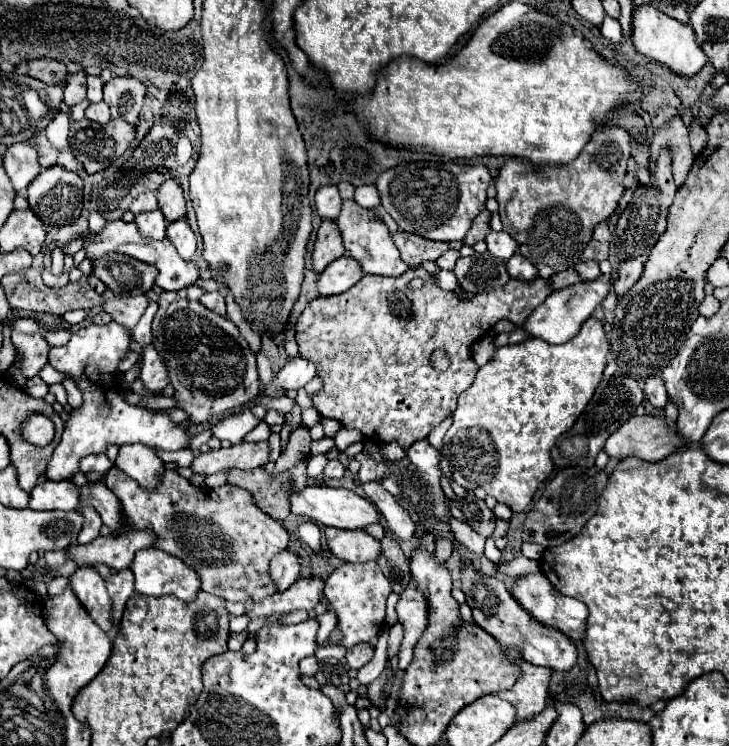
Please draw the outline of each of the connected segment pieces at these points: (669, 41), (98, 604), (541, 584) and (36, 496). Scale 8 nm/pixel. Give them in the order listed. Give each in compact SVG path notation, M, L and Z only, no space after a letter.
M651 5L635 9L631 41L633 41L633 45L635 45L635 49L639 53L643 53L645 57L649 57L649 59L653 59L653 61L657 61L657 63L661 63L665 67L669 67L679 77L693 77L707 63L707 55L701 51L699 43L695 41L693 29L689 25L683 25L683 23L663 15L661 11L657 11Z
M79 567L71 577L69 585L87 607L91 617L99 623L103 631L111 631L111 599L105 589L105 581L93 567Z
M543 573L537 575L525 575L519 577L515 587L513 587L513 597L541 623L555 627L557 631L561 631L563 635L567 635L573 643L577 645L585 645L585 625L587 625L587 607L573 599L573 597L565 597L559 591L555 591L555 587L545 579Z
M39 481L31 491L33 511L75 511L79 507L79 487L71 481Z

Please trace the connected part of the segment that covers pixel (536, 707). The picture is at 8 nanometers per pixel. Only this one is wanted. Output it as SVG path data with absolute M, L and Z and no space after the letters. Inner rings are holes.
M505 649L505 655L513 665L521 669L521 675L511 689L499 691L497 695L517 709L517 719L529 719L535 713L541 713L547 705L553 671L549 667L537 667L533 663L527 663L517 649Z

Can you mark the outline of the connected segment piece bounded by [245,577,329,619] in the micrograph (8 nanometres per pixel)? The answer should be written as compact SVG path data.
M317 577L297 579L287 591L273 593L263 601L257 601L245 615L249 619L257 619L267 613L291 613L295 609L313 611L319 603L329 603L327 597L323 597L323 581Z

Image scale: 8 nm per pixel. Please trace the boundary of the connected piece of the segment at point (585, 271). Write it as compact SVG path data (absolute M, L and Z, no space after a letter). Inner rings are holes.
M585 261L585 263L577 263L575 265L575 271L579 273L579 277L583 281L593 281L593 279L599 279L601 271L599 271L599 265L595 261Z

